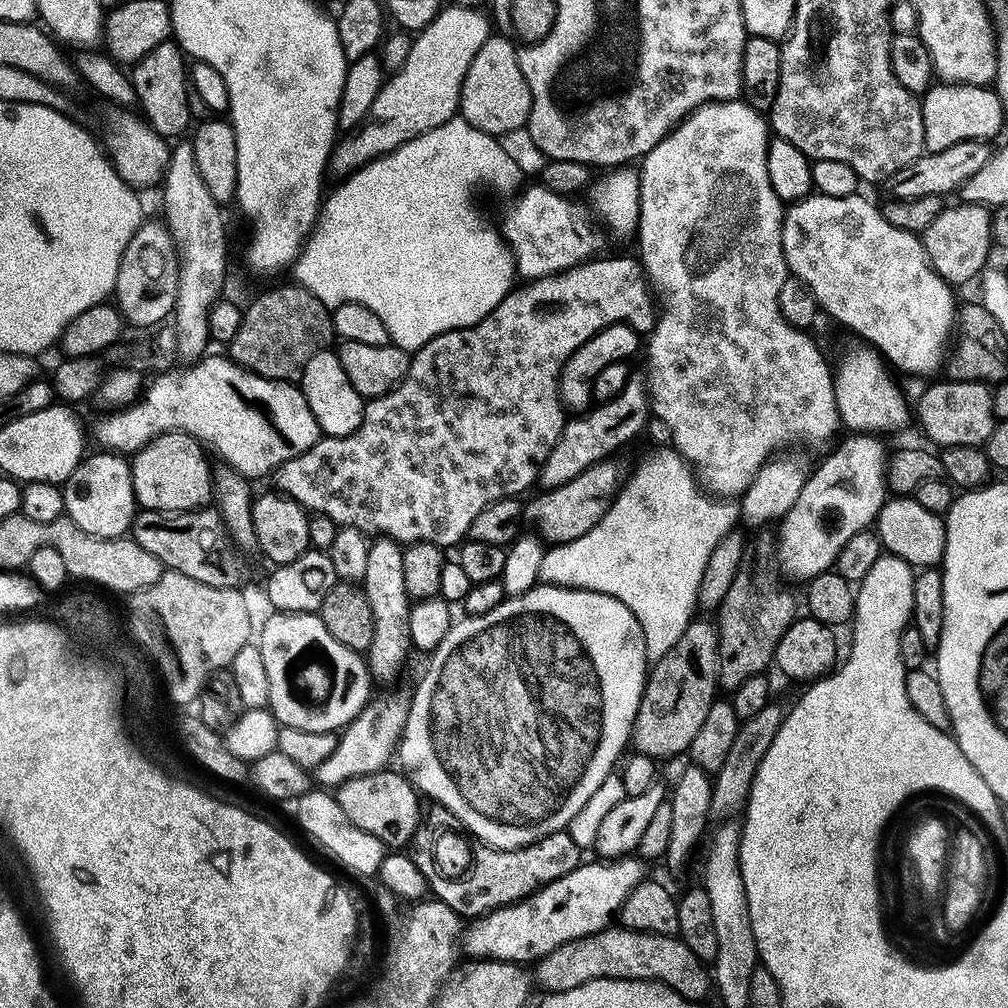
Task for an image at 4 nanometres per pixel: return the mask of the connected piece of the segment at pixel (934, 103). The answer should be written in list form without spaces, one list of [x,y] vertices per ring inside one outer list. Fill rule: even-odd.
[[[933,83],[932,87],[923,93],[920,109],[924,146],[928,152],[950,150],[950,146],[967,140],[992,142],[992,139],[1003,130],[1006,120],[1006,113],[1002,110],[998,94],[983,84]]]

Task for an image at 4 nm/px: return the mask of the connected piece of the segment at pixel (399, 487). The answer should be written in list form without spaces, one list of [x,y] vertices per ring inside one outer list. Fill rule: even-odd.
[[[635,255],[632,256],[585,260],[573,268],[523,283],[522,288],[513,287],[493,312],[486,314],[486,318],[482,318],[472,327],[455,328],[446,334],[438,334],[430,342],[426,342],[426,346],[411,353],[408,375],[398,387],[387,392],[385,396],[369,399],[365,403],[364,417],[354,434],[324,436],[310,450],[287,460],[274,473],[275,487],[284,495],[294,498],[294,502],[298,502],[309,513],[325,515],[337,526],[357,528],[365,534],[379,534],[401,546],[417,544],[419,540],[436,544],[445,550],[451,549],[451,544],[459,545],[471,533],[474,518],[478,518],[478,514],[482,514],[486,506],[490,506],[495,500],[519,497],[519,492],[524,492],[532,483],[537,483],[546,458],[550,450],[554,450],[554,442],[558,442],[560,431],[566,423],[566,409],[560,398],[560,375],[574,350],[578,350],[578,346],[582,346],[587,340],[594,338],[594,334],[606,330],[606,326],[611,324],[629,324],[634,331],[641,334],[651,333],[656,327],[658,312],[654,307],[654,296],[646,279],[644,265]]]

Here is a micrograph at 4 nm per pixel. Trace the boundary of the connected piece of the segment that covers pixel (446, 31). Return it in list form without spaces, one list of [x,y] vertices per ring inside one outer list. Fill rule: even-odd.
[[[444,6],[422,31],[415,33],[410,55],[397,72],[385,79],[364,123],[341,135],[333,144],[330,168],[337,172],[337,177],[351,176],[372,160],[380,159],[387,152],[393,152],[398,146],[431,128],[442,126],[457,115],[466,70],[470,70],[474,54],[482,50],[482,42],[486,42],[490,35],[490,20],[485,16],[476,8]]]

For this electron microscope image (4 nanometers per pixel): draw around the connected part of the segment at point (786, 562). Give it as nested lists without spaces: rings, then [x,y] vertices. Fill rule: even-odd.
[[[848,434],[848,437],[808,473],[808,480],[798,494],[798,502],[779,521],[776,562],[789,581],[813,580],[835,565],[838,554],[854,534],[873,527],[889,495],[884,471],[889,453],[876,434]],[[792,579],[792,580],[791,580]]]

